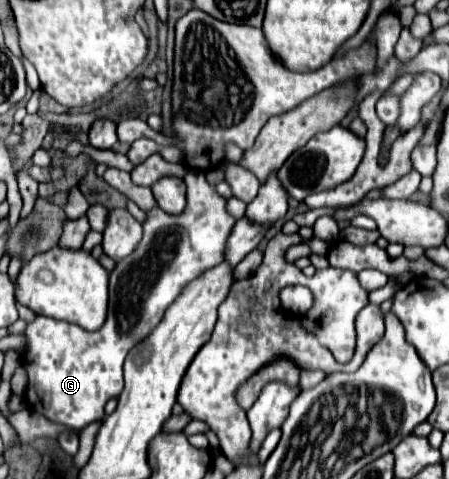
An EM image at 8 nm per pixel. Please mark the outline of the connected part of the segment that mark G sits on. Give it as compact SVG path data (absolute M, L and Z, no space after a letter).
M199 169L187 171L187 203L189 211L185 211L185 215L167 215L161 209L149 211L149 221L145 221L143 225L141 247L137 247L137 251L129 255L129 259L121 259L111 271L109 313L101 331L89 333L77 325L37 315L21 333L27 341L25 353L21 357L23 369L29 377L25 401L29 401L31 407L45 415L49 421L71 425L75 429L83 429L93 421L101 421L105 417L105 403L111 397L117 397L123 389L123 361L129 349L133 349L157 327L167 307L193 279L201 277L207 269L213 269L223 261L221 251L225 249L225 239L229 237L229 227L233 227L235 219L225 211L225 199L213 191L213 187L205 179L205 173Z

